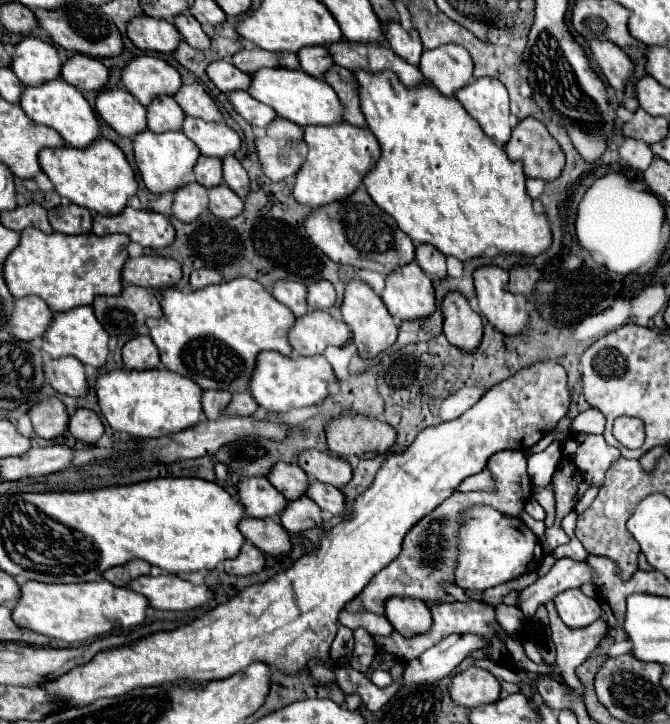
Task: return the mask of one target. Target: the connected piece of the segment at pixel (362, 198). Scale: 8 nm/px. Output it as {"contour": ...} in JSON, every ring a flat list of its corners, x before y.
{"contour":[[363,186,339,204,313,210,305,220,305,230,311,236,313,244,321,248,333,262,353,268,367,268,387,276,395,268,407,266,415,260,413,242,399,230,395,220,371,200]]}

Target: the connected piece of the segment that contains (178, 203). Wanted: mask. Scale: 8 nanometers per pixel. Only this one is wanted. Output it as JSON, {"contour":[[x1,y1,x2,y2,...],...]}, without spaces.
{"contour":[[191,182,179,188,179,192,175,192,171,214,181,222,193,222,199,216,205,216,207,212,209,212,207,188,203,188,199,182]]}

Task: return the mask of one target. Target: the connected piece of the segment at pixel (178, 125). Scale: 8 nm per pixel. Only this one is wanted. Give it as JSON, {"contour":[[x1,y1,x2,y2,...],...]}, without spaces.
{"contour":[[161,96,147,106,147,128,151,132,177,132,183,128,185,112,171,96]]}

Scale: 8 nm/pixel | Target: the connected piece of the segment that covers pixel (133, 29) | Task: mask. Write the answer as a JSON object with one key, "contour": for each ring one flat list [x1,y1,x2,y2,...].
{"contour":[[149,16,133,18,127,26,127,36,137,48,159,54,173,54,181,42,181,34,173,24]]}

